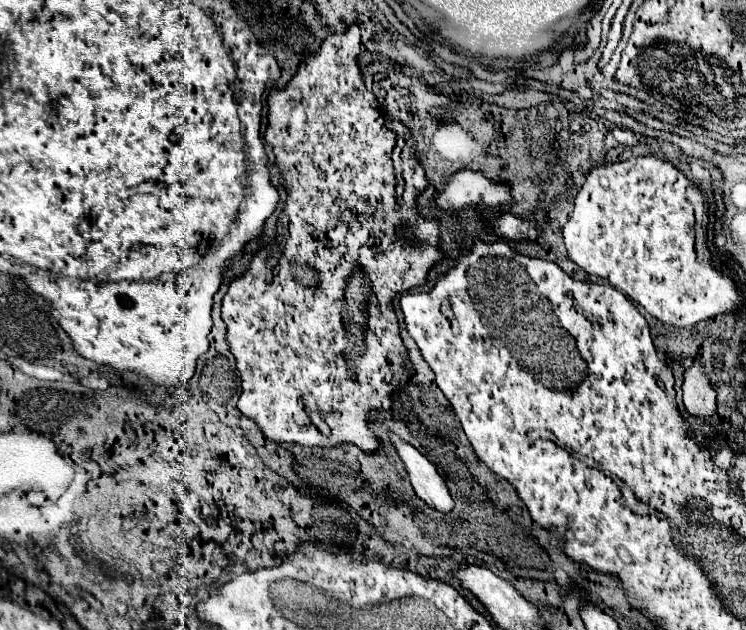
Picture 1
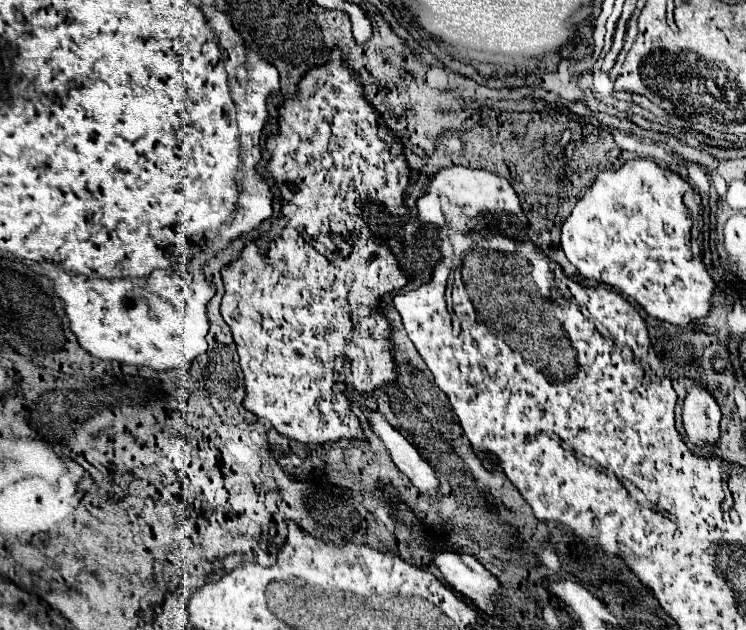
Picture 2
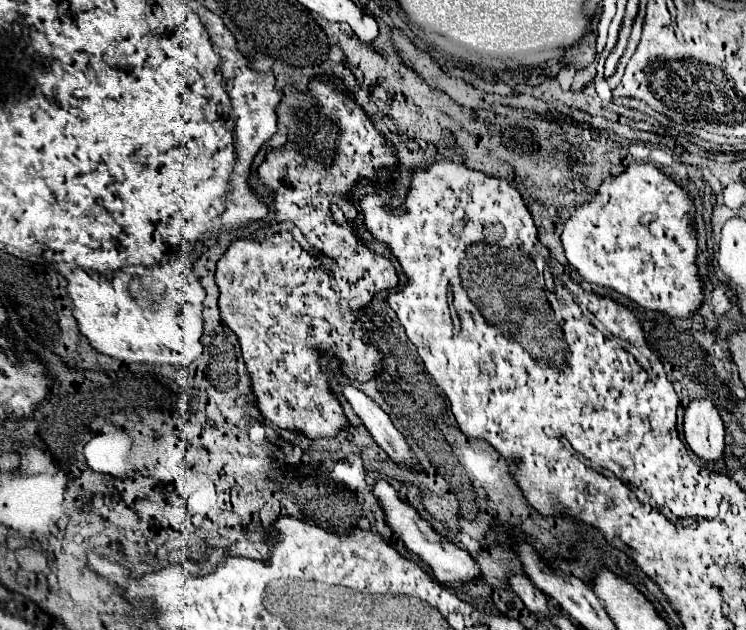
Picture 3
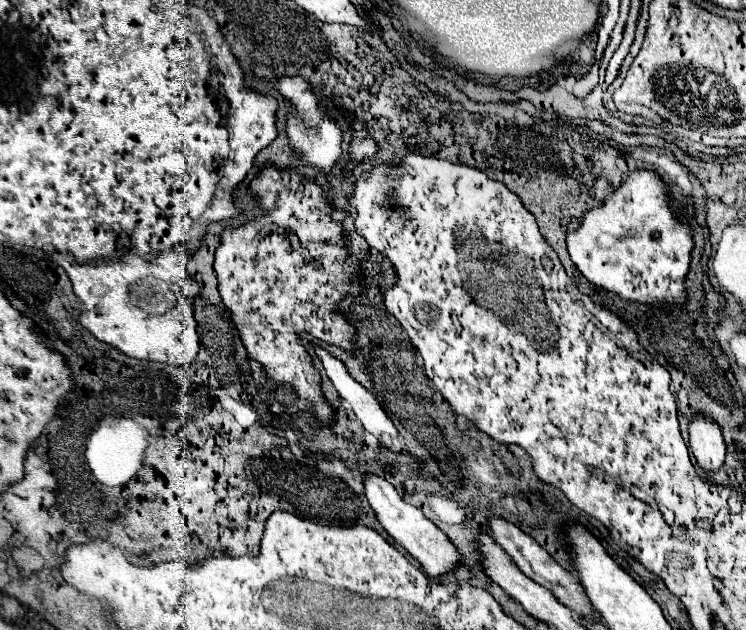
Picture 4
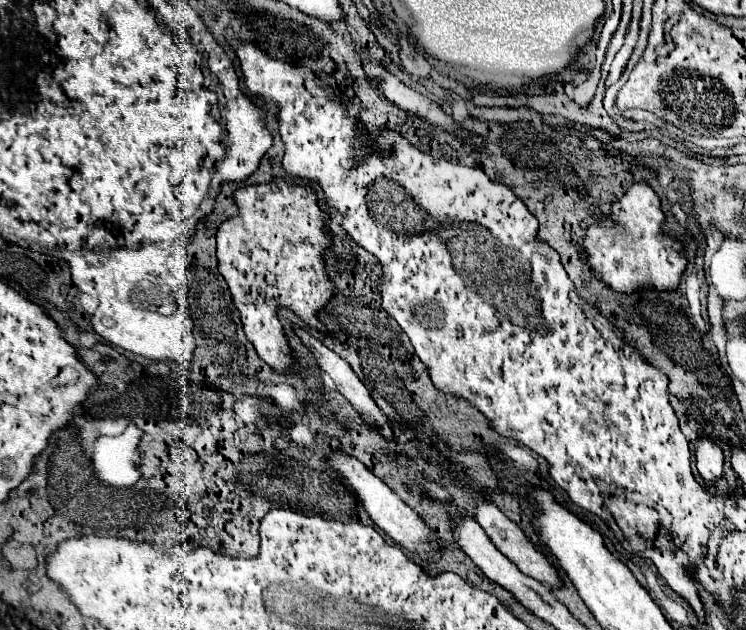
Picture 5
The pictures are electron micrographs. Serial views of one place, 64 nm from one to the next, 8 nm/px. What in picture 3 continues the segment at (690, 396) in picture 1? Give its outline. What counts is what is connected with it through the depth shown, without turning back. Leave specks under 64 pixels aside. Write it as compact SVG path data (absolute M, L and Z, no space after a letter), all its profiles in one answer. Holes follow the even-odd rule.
M690 400L684 412L684 436L690 450L704 462L716 462L724 454L724 422L710 400Z

